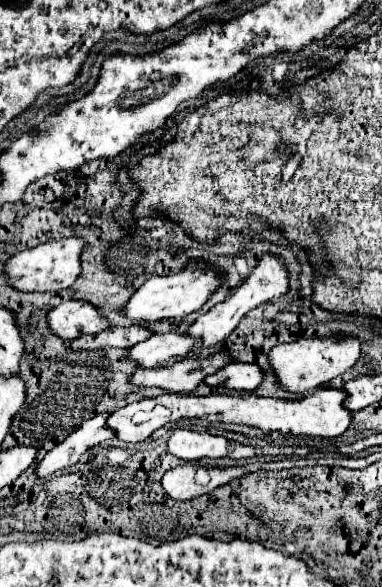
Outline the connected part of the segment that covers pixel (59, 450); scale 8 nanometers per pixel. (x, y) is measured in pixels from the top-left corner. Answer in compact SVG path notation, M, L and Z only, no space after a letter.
M97 414L95 418L87 420L79 430L69 434L63 442L59 442L53 450L49 450L45 454L45 458L37 464L35 476L47 478L49 474L53 474L57 470L71 468L77 464L77 460L81 458L81 454L87 448L93 448L93 446L101 444L103 440L115 438L113 430L105 430L107 418L109 418L109 414Z

